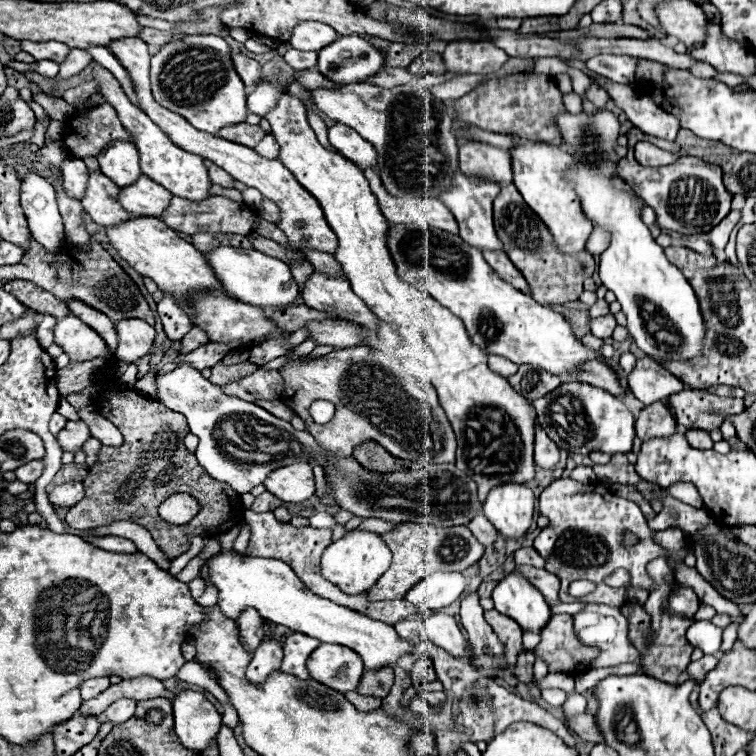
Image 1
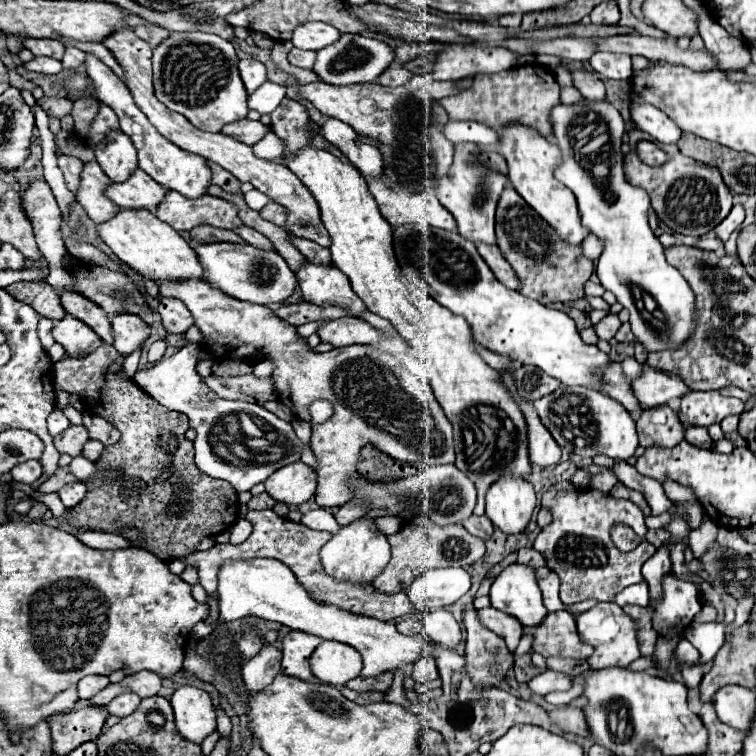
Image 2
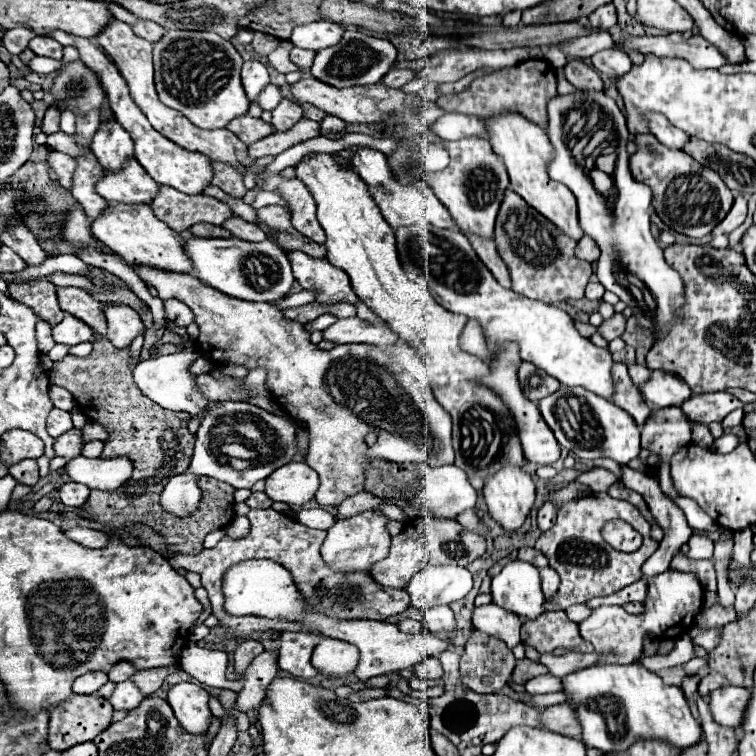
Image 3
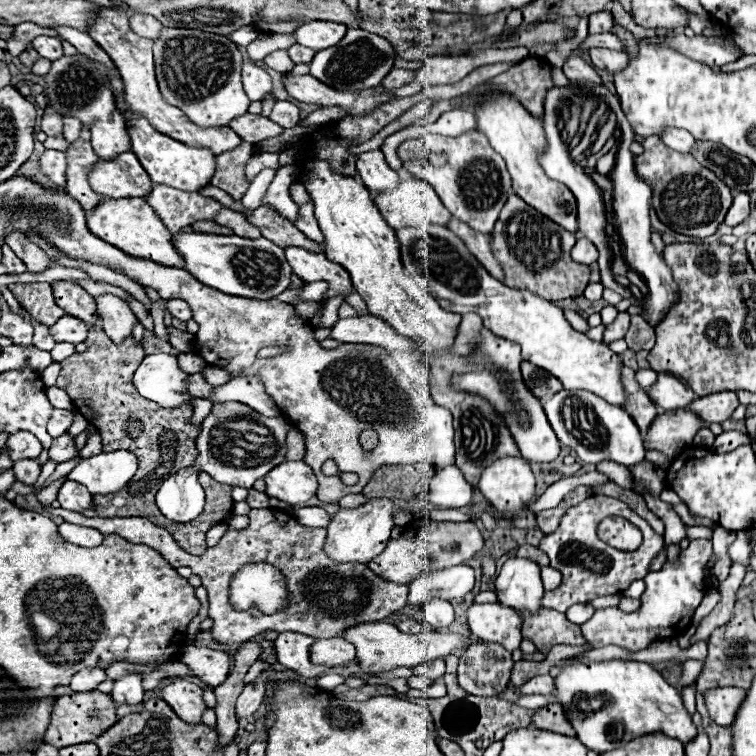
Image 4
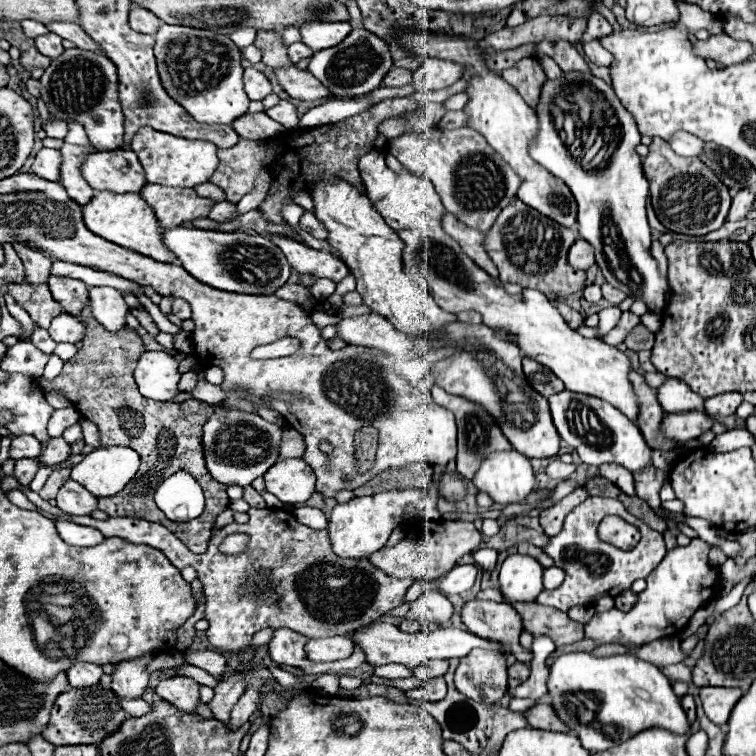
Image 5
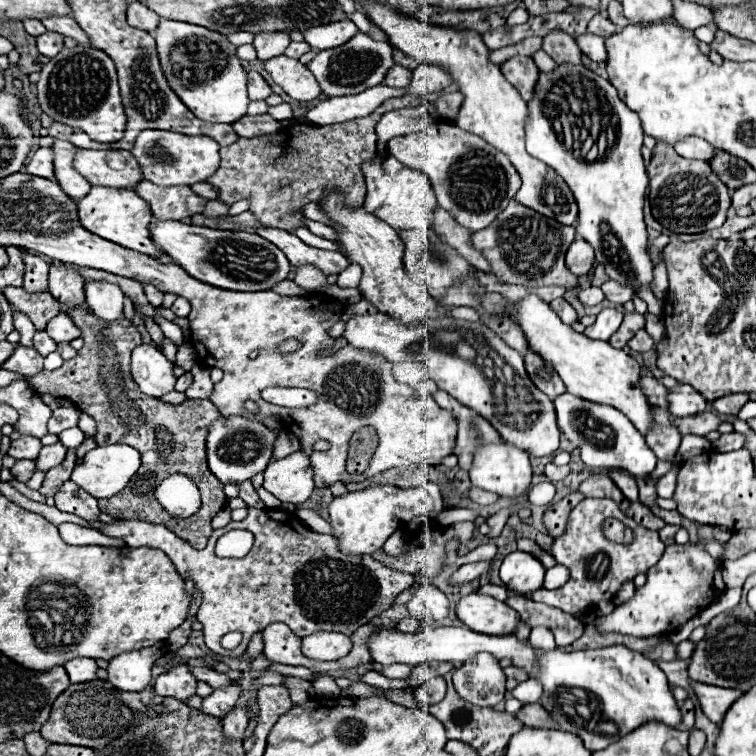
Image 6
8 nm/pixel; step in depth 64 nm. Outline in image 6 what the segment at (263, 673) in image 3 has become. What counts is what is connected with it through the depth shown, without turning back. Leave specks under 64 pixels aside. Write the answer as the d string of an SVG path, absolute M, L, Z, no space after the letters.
M234 708L222 718L222 734L226 740L244 740L248 726L248 708Z

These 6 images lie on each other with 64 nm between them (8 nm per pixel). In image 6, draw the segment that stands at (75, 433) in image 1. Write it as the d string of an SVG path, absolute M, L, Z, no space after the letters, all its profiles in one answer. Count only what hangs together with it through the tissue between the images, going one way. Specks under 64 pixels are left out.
M58 442L54 446L44 446L42 452L40 452L40 456L36 458L36 470L48 472L50 468L62 464L64 456L66 456L66 448L62 448Z

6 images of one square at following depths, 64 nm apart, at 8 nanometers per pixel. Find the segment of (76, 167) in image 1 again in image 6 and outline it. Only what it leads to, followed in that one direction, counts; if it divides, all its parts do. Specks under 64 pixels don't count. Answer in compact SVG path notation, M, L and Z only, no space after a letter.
M38 148L32 160L24 168L26 174L42 176L42 178L54 178L54 164L52 164L52 152L50 148Z

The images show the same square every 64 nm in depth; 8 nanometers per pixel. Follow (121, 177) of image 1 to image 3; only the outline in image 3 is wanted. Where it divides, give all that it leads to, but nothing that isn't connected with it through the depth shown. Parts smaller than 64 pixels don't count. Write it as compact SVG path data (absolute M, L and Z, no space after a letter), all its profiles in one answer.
M114 120L102 122L92 140L92 152L104 168L120 168L126 156L134 154L130 134Z

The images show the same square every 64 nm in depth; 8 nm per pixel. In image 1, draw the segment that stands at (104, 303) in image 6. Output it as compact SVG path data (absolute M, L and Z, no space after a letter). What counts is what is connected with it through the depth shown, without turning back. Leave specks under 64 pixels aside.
M124 318L116 322L116 334L118 334L118 348L116 358L120 362L132 362L146 354L150 354L150 348L154 344L154 328L146 324L140 318Z

